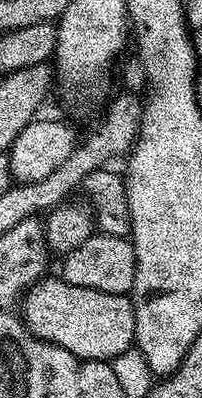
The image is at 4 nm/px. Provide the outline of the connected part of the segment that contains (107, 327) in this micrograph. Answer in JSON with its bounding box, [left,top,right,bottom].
[22,277,136,361]

